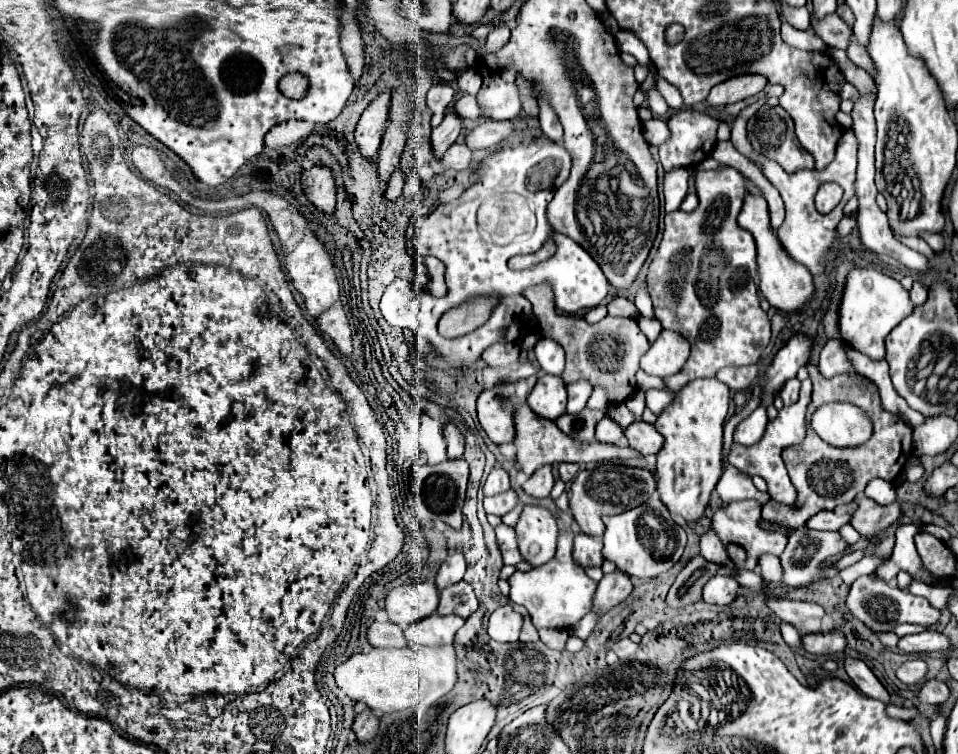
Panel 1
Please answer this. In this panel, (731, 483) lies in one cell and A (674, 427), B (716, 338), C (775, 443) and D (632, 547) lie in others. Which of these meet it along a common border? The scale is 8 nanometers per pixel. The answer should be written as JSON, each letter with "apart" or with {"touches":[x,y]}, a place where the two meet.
{"A":{"touches":[719,478]},"B":"apart","C":{"touches":[740,469]},"D":"apart"}

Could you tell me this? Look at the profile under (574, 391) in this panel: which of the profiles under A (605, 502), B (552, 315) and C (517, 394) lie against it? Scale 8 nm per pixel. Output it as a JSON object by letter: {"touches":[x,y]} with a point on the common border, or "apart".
{"A":"apart","B":{"touches":[584,380]},"C":"apart"}

